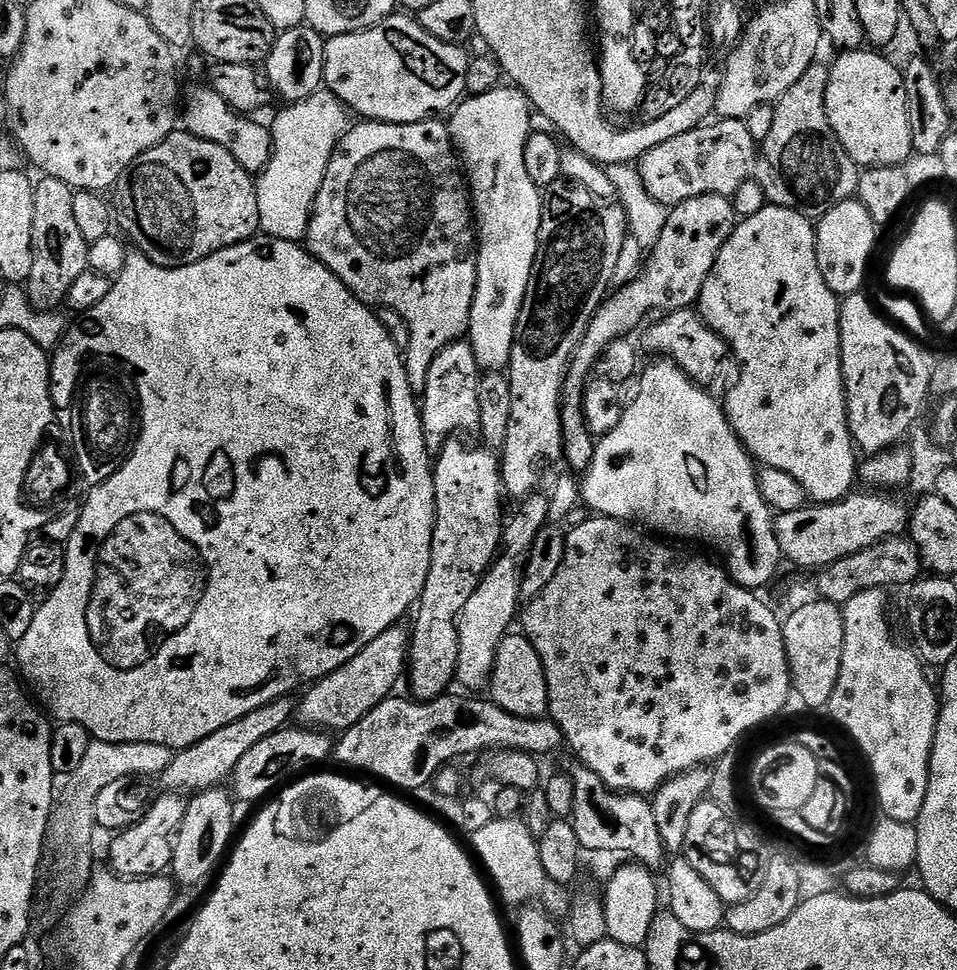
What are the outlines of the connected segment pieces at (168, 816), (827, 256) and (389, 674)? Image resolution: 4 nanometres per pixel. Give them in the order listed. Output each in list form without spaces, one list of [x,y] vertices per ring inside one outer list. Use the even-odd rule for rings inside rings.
[[[165,791],[164,796],[158,795],[151,801],[150,807],[136,821],[135,824],[128,828],[117,831],[111,838],[112,845],[108,848],[108,860],[111,871],[117,876],[122,876],[126,880],[145,880],[148,876],[165,875],[172,867],[172,846],[176,843],[176,835],[182,826],[182,818],[186,818],[188,809],[188,800],[183,795]]]
[[[856,198],[834,206],[834,210],[819,217],[816,224],[818,266],[822,270],[822,278],[826,278],[826,286],[830,286],[838,298],[855,296],[863,289],[860,287],[868,276],[868,263],[876,248],[876,232],[878,226],[874,218],[870,218],[866,206],[862,206]]]
[[[397,626],[386,630],[350,663],[337,672],[324,676],[305,691],[308,693],[304,696],[304,702],[298,706],[299,723],[313,730],[327,730],[332,734],[347,732],[349,728],[362,722],[362,718],[366,718],[366,714],[370,714],[374,706],[397,691],[396,683],[405,675],[409,660],[409,629]]]

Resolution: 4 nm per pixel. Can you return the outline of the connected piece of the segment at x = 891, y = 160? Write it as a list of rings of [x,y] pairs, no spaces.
[[[840,52],[828,69],[826,118],[830,118],[830,126],[846,154],[861,169],[904,166],[908,156],[913,155],[903,71],[876,52]]]

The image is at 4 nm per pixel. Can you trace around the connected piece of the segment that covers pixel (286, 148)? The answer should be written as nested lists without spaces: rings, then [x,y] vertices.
[[[327,90],[315,92],[309,100],[300,100],[285,108],[288,109],[270,124],[272,160],[256,184],[259,231],[273,240],[300,242],[307,237],[312,209],[316,207],[328,163],[340,140],[350,131],[350,112]]]

